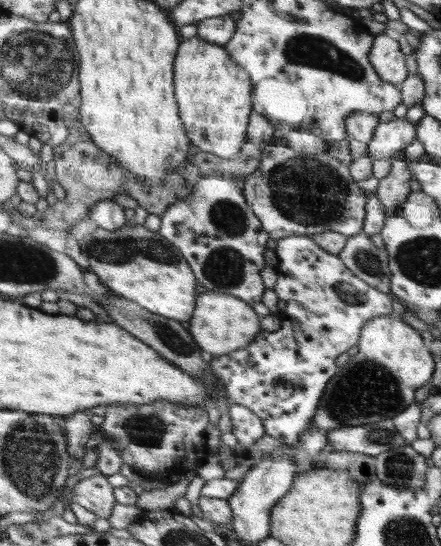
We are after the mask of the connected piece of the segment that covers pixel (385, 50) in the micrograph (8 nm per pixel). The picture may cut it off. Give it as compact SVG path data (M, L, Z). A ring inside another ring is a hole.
M384 32L376 35L375 46L371 49L371 62L380 78L393 85L399 85L409 78L398 42L384 36Z

